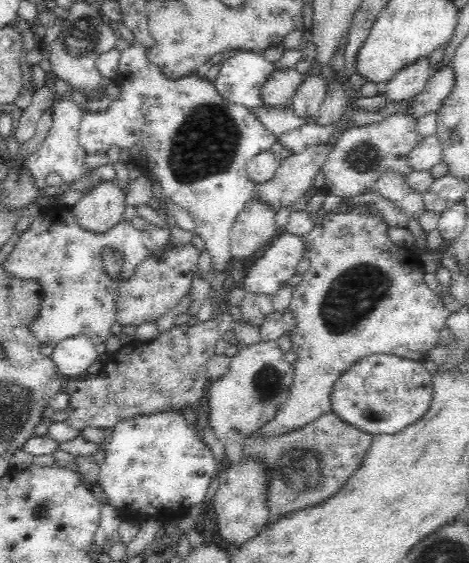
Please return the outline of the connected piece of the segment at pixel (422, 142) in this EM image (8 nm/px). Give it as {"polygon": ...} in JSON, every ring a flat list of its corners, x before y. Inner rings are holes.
{"polygon":[[437,134,420,136,411,151,405,155,405,166,409,171,429,171,441,159,441,146]]}

